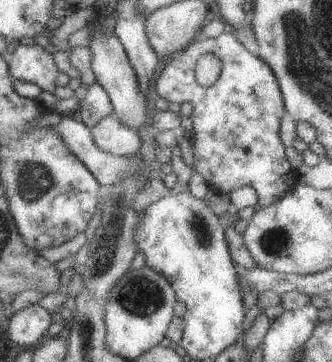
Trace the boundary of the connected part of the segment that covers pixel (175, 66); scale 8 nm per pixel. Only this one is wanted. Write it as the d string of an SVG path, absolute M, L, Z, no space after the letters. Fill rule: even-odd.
M231 32L213 38L198 38L182 50L170 54L156 80L152 95L166 102L188 102L192 106L192 164L214 192L228 194L241 186L254 190L260 208L288 192L296 175L284 157L278 126L284 112L282 96L270 68L252 56ZM211 54L220 60L220 74L211 85L201 87L194 80L196 59Z

